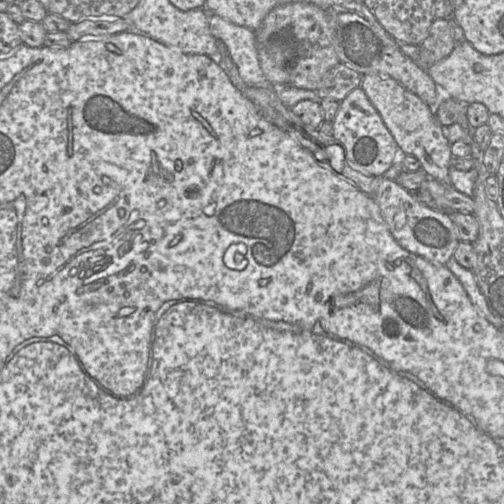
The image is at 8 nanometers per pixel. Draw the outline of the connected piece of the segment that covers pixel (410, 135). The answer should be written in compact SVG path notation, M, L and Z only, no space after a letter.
M365 74L361 88L381 115L402 152L416 157L429 178L451 184L449 176L452 160L451 144L446 137L446 129L439 123L430 106L389 76Z

